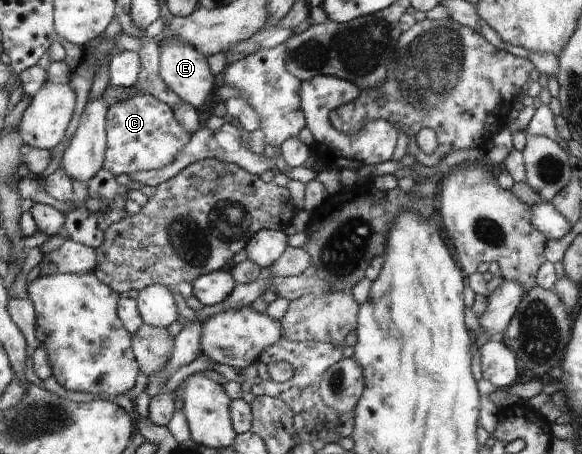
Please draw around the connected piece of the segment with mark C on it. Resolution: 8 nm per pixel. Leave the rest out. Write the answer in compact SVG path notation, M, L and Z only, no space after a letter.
M145 93L119 101L110 106L107 114L107 140L105 169L116 177L119 174L136 173L149 169L162 169L182 155L183 149L193 138L192 134L177 122L173 109L154 96Z

